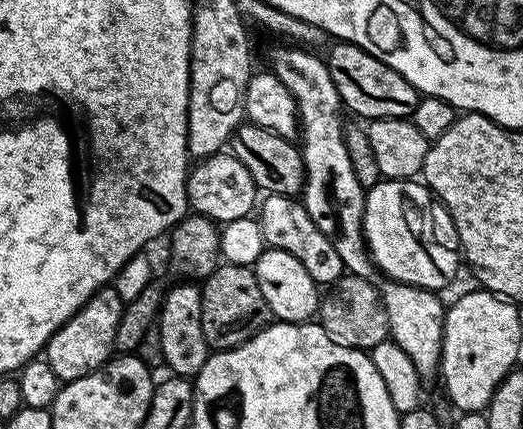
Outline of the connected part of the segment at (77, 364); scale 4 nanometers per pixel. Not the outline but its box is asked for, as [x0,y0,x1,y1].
[45,287,125,382]

